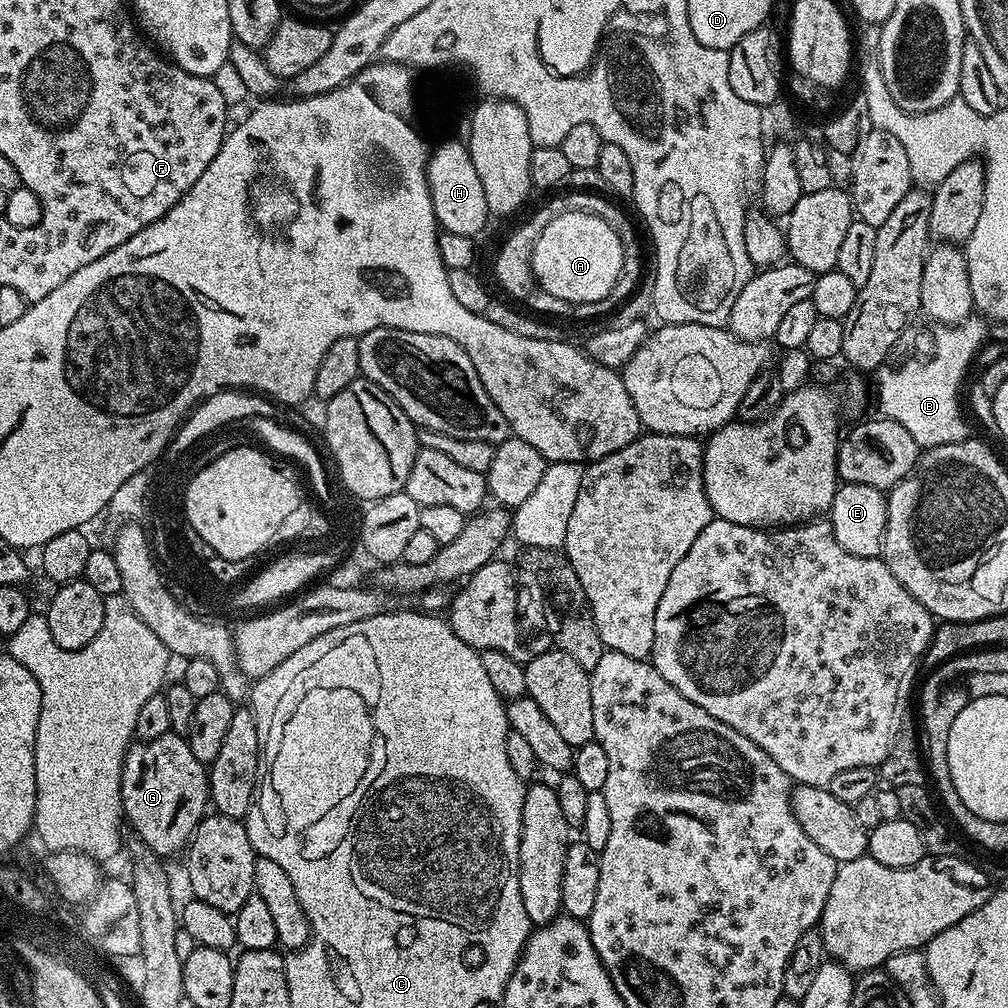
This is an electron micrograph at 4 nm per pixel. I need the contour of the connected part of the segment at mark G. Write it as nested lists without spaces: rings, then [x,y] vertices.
[[[170,730],[158,738],[129,747],[122,766],[122,816],[127,827],[129,824],[136,831],[135,839],[142,841],[155,856],[169,858],[175,852],[183,853],[209,804],[206,766],[194,758],[183,735]]]

